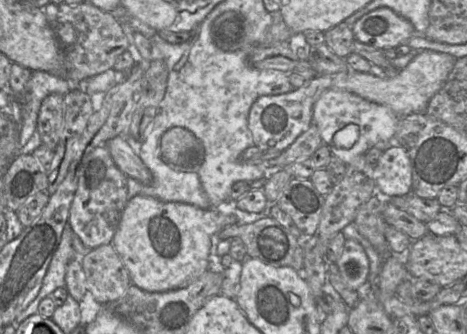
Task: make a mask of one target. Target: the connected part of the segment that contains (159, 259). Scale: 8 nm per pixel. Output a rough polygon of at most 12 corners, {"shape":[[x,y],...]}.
{"shape":[[129,199],[112,245],[147,292],[208,269],[211,236],[237,217]]}

